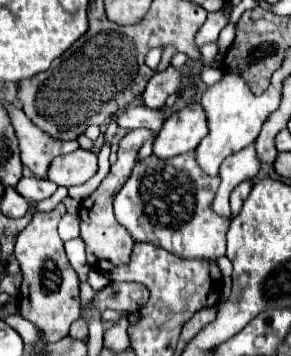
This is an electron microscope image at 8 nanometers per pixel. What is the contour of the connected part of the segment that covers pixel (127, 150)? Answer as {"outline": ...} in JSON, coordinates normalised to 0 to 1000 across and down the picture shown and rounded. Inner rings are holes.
{"outline":[[[498,362],[443,368],[416,390],[416,413],[402,424],[402,458],[381,463],[381,480],[361,497],[361,508],[333,525],[333,537],[320,548],[306,548],[292,565],[278,565],[278,581],[271,581],[278,660],[271,666],[292,683],[306,744],[333,761],[388,761],[395,750],[443,739],[443,716],[450,716],[450,699],[457,699],[464,677],[443,660],[443,649],[430,649],[430,638],[416,626],[402,626],[402,615],[388,604],[388,548],[402,548],[402,537],[416,537],[416,525],[430,520],[430,503],[443,503],[450,475],[471,452],[471,430],[512,385],[519,385],[519,368],[498,368]]]}

